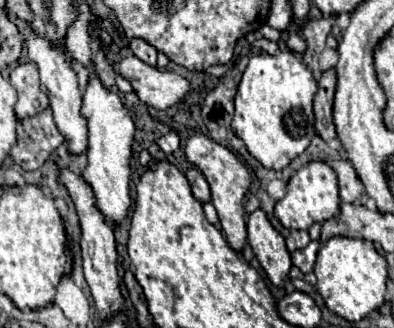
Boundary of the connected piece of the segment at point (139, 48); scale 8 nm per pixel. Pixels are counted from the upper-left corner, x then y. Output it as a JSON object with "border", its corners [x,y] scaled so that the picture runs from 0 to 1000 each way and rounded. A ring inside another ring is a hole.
{"border":[[[340,116],[340,122],[330,122],[330,152],[340,159],[345,177],[365,183],[371,195],[396,201],[396,165],[401,165],[401,159],[396,159],[376,128],[365,128],[365,122],[355,122],[355,116]]]}

